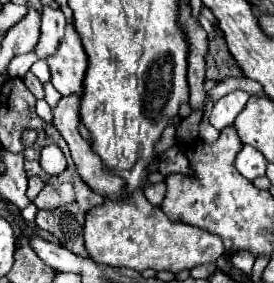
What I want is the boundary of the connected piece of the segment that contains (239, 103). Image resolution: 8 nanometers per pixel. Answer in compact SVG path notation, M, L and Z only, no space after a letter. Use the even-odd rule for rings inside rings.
M234 91L234 93L228 93L226 97L218 99L216 105L214 105L214 111L210 115L210 123L222 131L226 127L230 127L234 123L234 119L238 117L238 113L244 109L246 101L248 101L248 93L244 91Z

